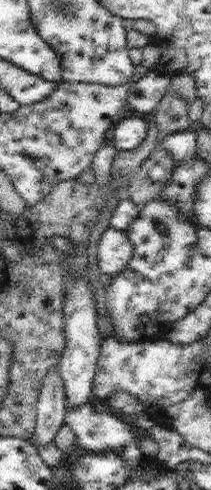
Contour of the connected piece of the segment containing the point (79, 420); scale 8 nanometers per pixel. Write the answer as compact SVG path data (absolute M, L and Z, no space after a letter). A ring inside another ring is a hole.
M90 401L65 413L65 423L89 454L121 452L132 440L133 434L123 419L112 414L98 412Z

